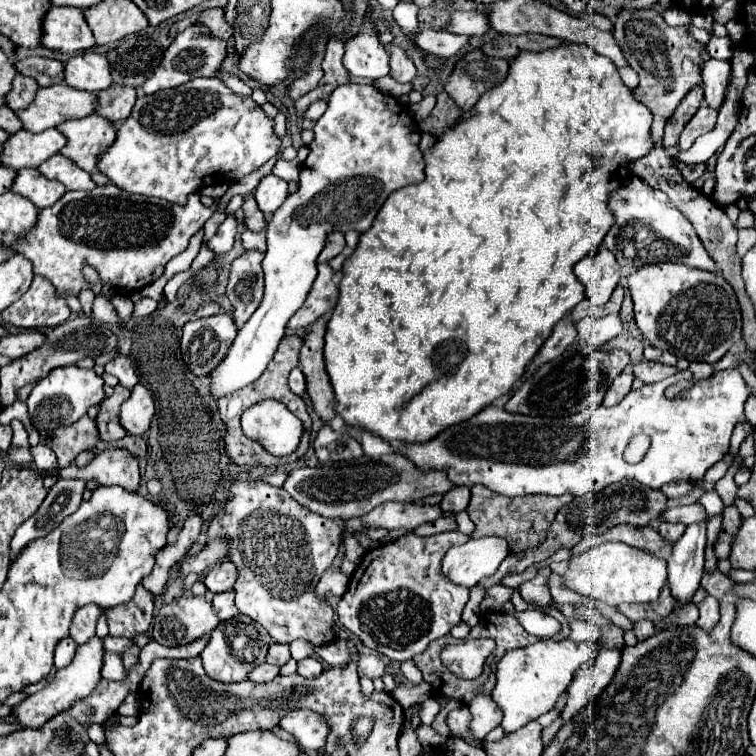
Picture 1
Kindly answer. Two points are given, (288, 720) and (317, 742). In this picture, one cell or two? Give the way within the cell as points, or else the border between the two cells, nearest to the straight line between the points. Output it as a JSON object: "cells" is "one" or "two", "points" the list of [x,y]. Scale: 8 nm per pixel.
{"cells":"one","points":[[303,731]]}

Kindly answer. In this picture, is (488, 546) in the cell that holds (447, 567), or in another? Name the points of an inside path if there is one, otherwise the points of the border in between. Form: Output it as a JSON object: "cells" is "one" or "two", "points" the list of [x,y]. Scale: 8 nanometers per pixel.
{"cells":"one","points":[[467,557]]}

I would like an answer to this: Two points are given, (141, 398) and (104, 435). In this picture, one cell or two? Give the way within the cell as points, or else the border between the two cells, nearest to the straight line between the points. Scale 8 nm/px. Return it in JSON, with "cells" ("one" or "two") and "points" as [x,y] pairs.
{"cells":"two","points":[[128,434],[126,432],[126,429],[121,425],[119,413],[120,406],[129,397],[131,397],[130,390]]}

